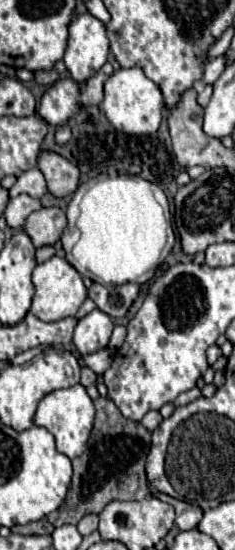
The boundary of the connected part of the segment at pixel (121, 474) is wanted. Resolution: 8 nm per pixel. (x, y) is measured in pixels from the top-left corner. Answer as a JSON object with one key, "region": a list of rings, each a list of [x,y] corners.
{"region":[[[99,397],[93,403],[97,409],[95,425],[93,425],[87,449],[83,451],[83,455],[71,461],[73,479],[69,485],[67,501],[59,509],[47,515],[49,523],[53,523],[55,527],[65,523],[77,525],[83,515],[99,513],[103,505],[107,505],[113,499],[133,501],[133,499],[151,497],[151,489],[147,485],[147,473],[145,473],[145,459],[149,453],[151,433],[139,421],[123,417],[111,399]]]}

